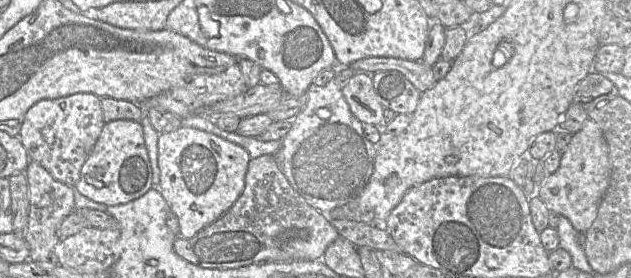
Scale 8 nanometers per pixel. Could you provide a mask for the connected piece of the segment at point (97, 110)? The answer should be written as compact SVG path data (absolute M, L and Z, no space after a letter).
M76 93L34 104L27 111L20 131L30 160L42 165L56 180L74 187L105 124L100 99L92 93Z

